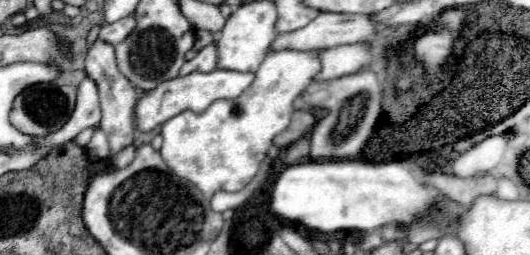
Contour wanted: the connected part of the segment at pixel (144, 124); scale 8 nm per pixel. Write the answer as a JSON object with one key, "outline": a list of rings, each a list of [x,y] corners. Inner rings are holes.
{"outline":[[[215,69],[211,73],[189,73],[189,75],[183,75],[183,77],[165,79],[157,87],[153,87],[151,91],[143,91],[143,95],[139,97],[139,101],[135,105],[137,129],[139,131],[151,131],[155,127],[163,125],[165,121],[169,121],[169,117],[175,117],[177,113],[181,113],[185,109],[195,111],[195,113],[203,113],[217,99],[239,97],[241,91],[245,91],[251,85],[253,77],[255,77],[253,73]]]}

